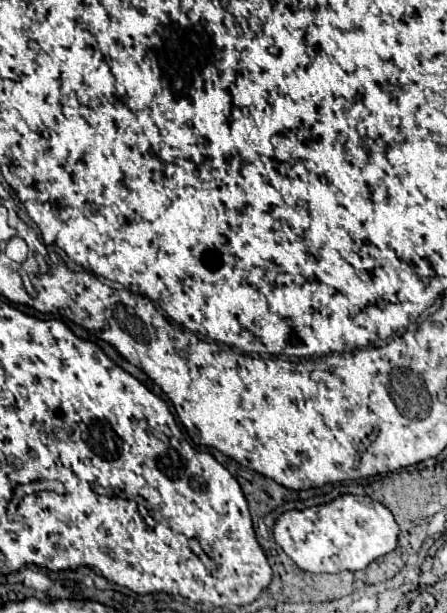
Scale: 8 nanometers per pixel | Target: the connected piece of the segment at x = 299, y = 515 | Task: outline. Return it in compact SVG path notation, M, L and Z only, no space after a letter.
M341 495L325 505L285 511L273 525L277 545L305 571L339 573L365 569L377 557L397 547L399 525L393 513L367 495Z

